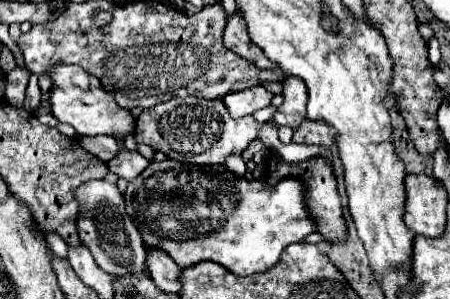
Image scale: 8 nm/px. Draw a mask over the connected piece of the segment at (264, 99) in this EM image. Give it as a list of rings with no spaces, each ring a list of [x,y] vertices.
[[[245,88],[245,92],[231,92],[223,98],[231,116],[241,118],[247,114],[253,114],[259,108],[265,108],[271,104],[273,94],[267,88]]]

